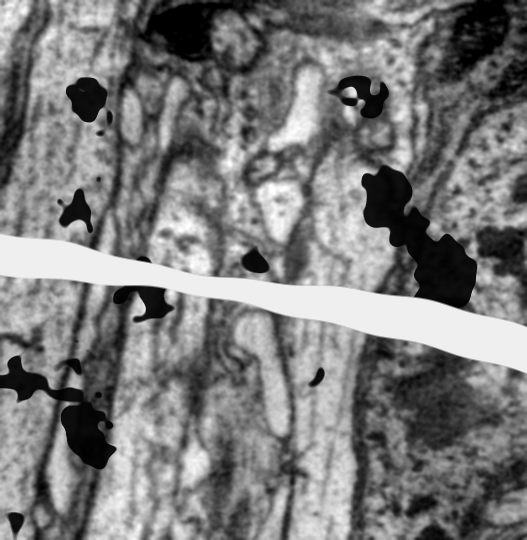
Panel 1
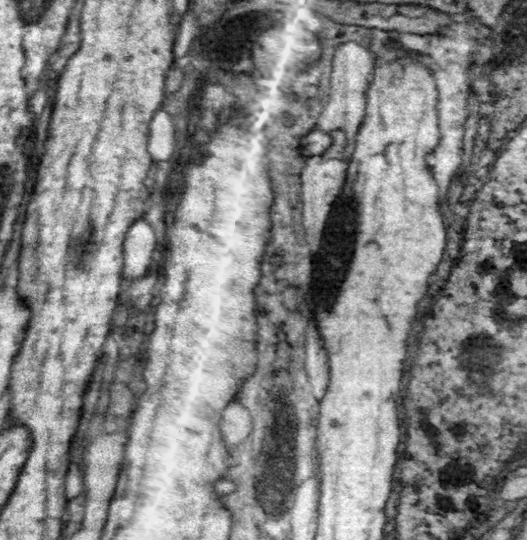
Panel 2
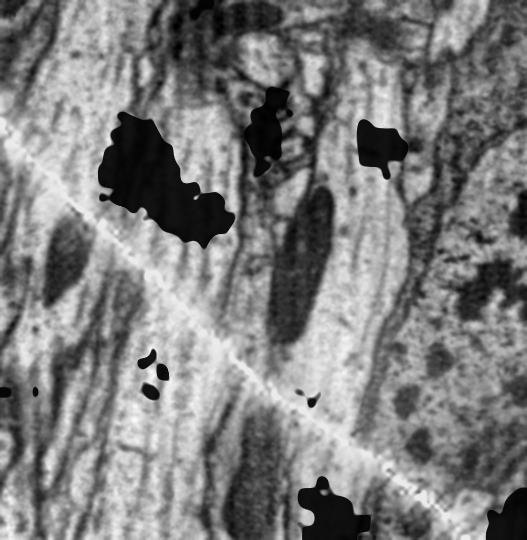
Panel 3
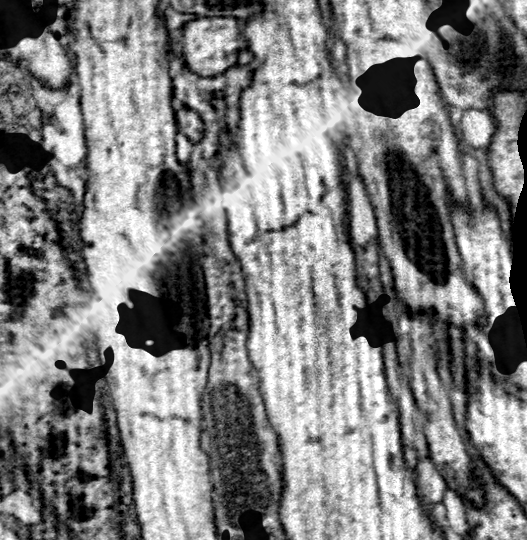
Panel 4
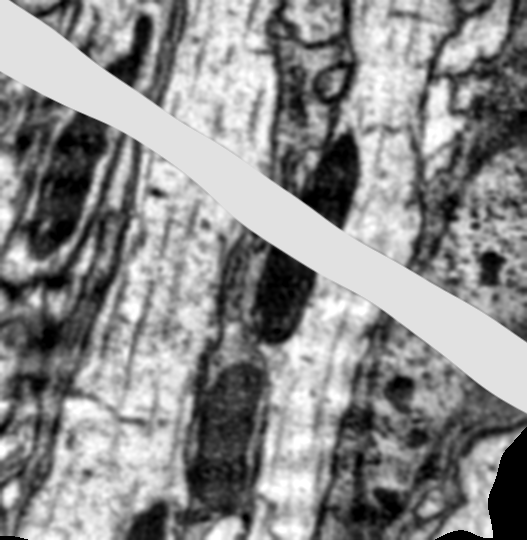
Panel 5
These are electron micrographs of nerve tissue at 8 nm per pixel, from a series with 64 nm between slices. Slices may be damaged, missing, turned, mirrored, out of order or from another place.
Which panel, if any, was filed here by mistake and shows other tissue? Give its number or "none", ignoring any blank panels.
none

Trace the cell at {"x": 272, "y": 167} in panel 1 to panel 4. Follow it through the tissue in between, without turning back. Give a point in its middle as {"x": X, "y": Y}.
{"x": 189, "y": 125}

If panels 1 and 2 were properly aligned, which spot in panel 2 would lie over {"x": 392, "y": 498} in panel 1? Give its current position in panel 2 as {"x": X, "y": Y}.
{"x": 431, "y": 466}

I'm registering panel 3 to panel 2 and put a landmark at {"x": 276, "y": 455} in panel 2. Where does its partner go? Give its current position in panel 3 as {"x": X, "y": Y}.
{"x": 252, "y": 480}

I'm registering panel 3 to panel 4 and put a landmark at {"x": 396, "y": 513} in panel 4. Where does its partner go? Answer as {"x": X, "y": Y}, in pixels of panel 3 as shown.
{"x": 96, "y": 535}

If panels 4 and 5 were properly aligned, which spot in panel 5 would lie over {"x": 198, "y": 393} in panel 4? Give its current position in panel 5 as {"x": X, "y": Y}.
{"x": 270, "y": 381}

